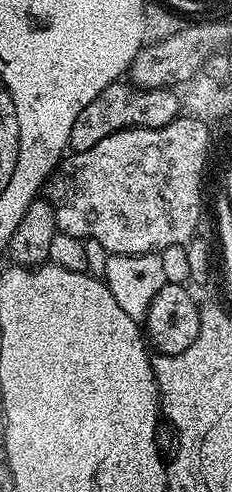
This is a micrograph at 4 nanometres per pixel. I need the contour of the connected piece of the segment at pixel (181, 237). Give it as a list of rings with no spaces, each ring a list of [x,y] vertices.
[[[180,115],[165,127],[122,129],[101,139],[101,143],[93,143],[89,151],[64,156],[45,182],[45,199],[55,212],[56,230],[96,241],[108,254],[159,253],[174,245],[186,246],[200,232],[199,220],[203,217],[203,173],[209,169],[200,162],[205,129],[206,123],[195,115]]]

